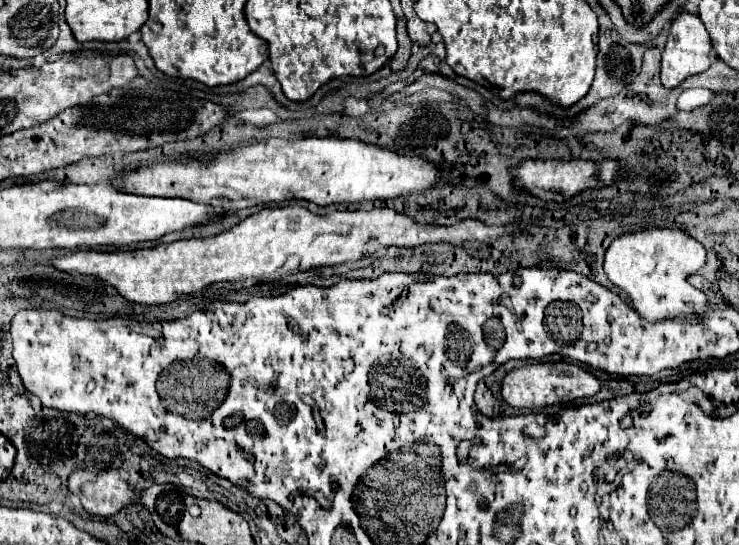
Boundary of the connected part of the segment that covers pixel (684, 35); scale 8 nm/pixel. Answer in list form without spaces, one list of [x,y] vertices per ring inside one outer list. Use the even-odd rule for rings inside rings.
[[[680,13],[670,27],[670,35],[668,35],[666,47],[662,51],[662,71],[660,71],[662,85],[666,89],[674,89],[686,77],[704,73],[710,67],[710,63],[712,63],[712,43],[710,43],[710,35],[708,35],[704,23],[700,21],[698,15]]]

